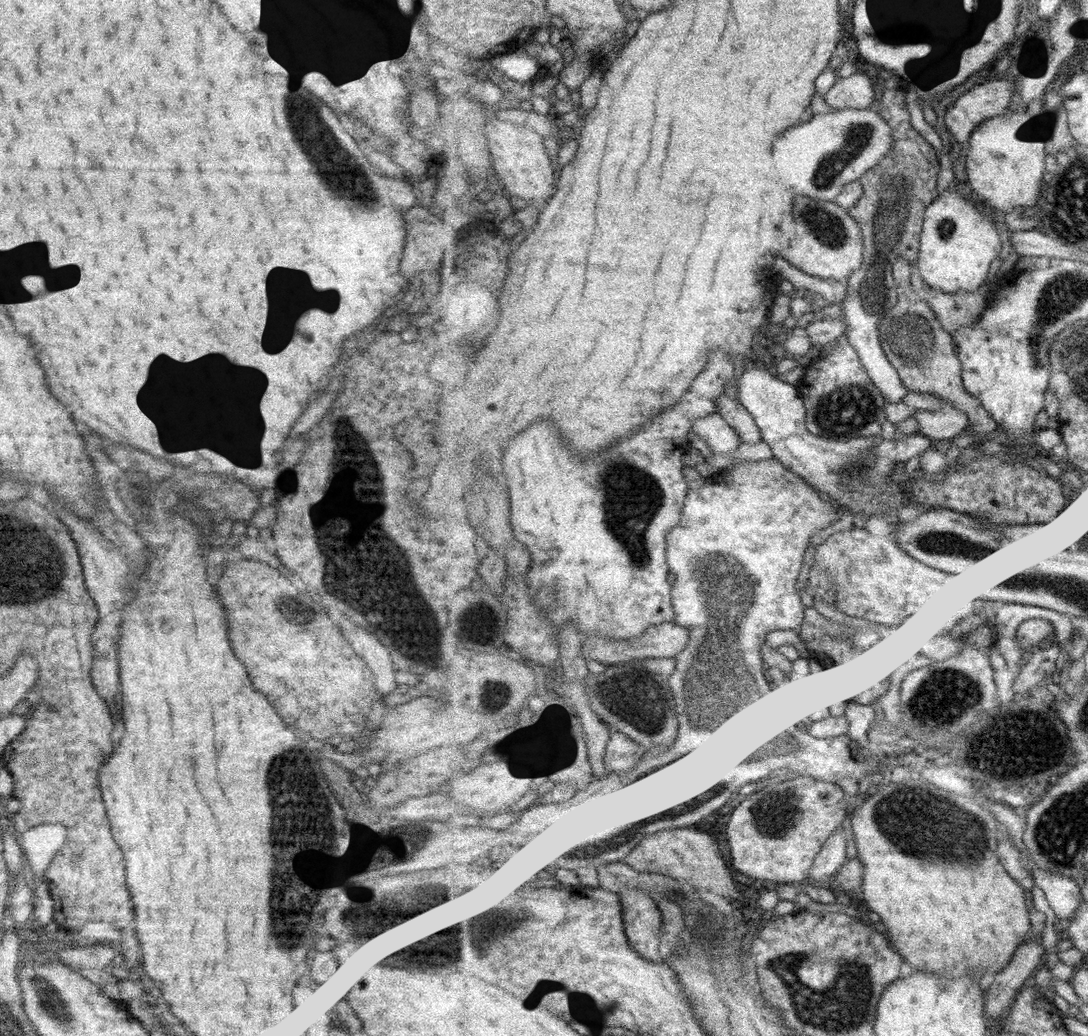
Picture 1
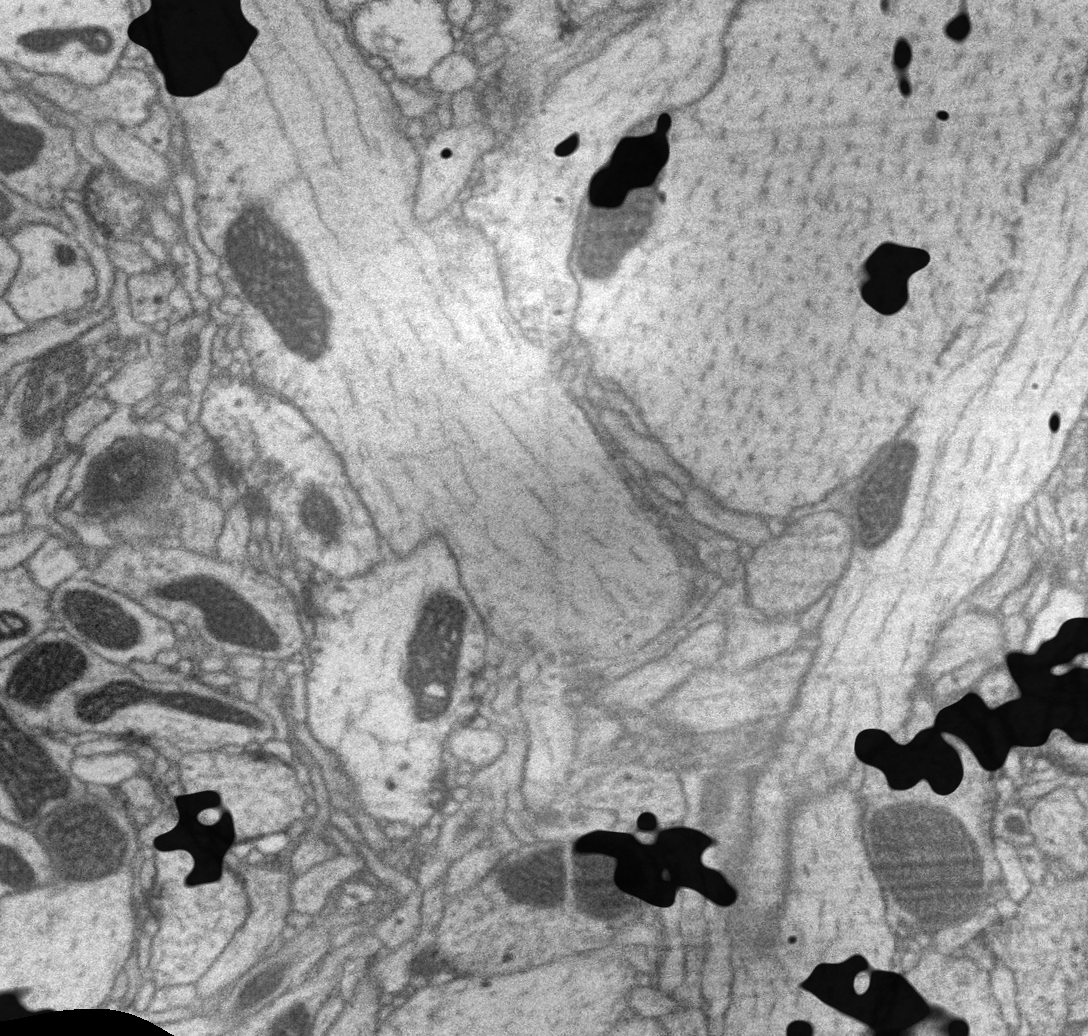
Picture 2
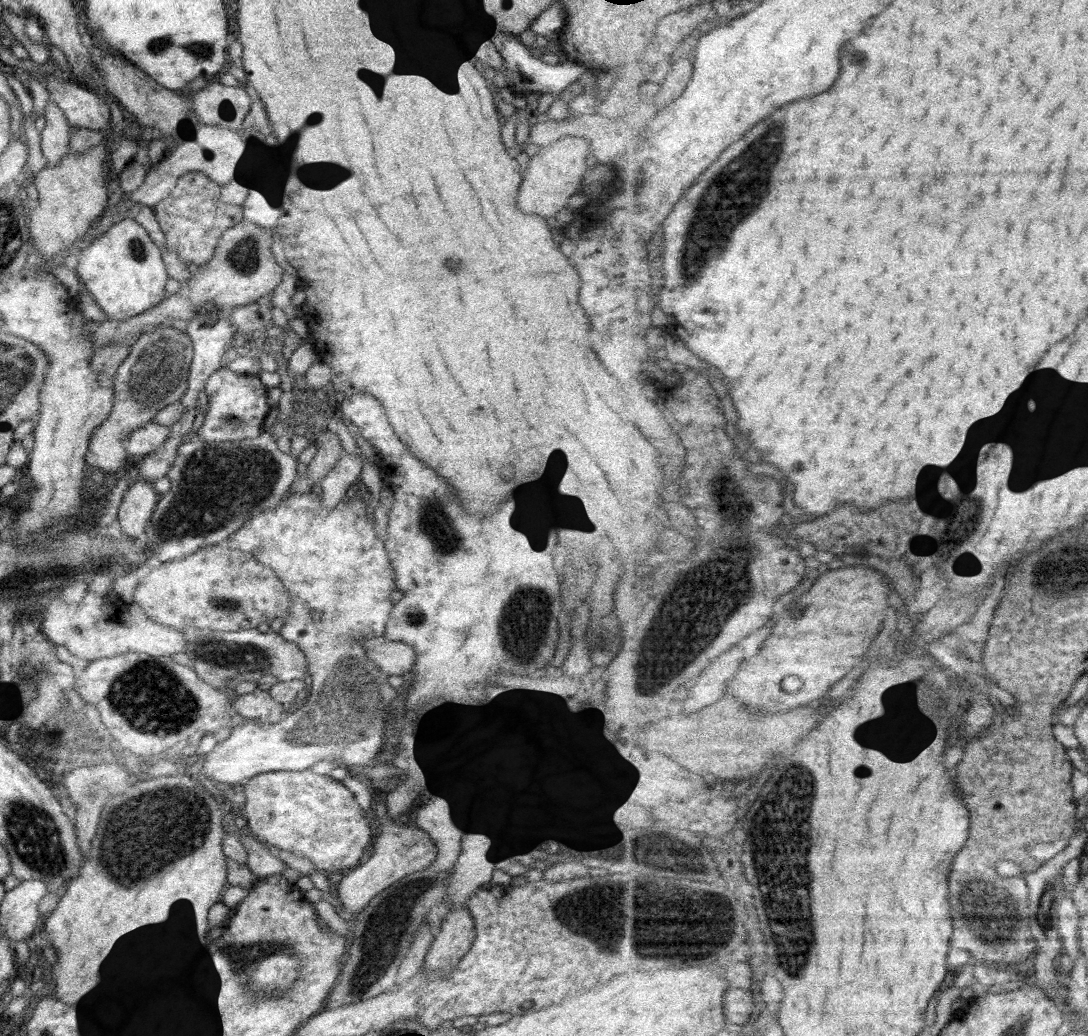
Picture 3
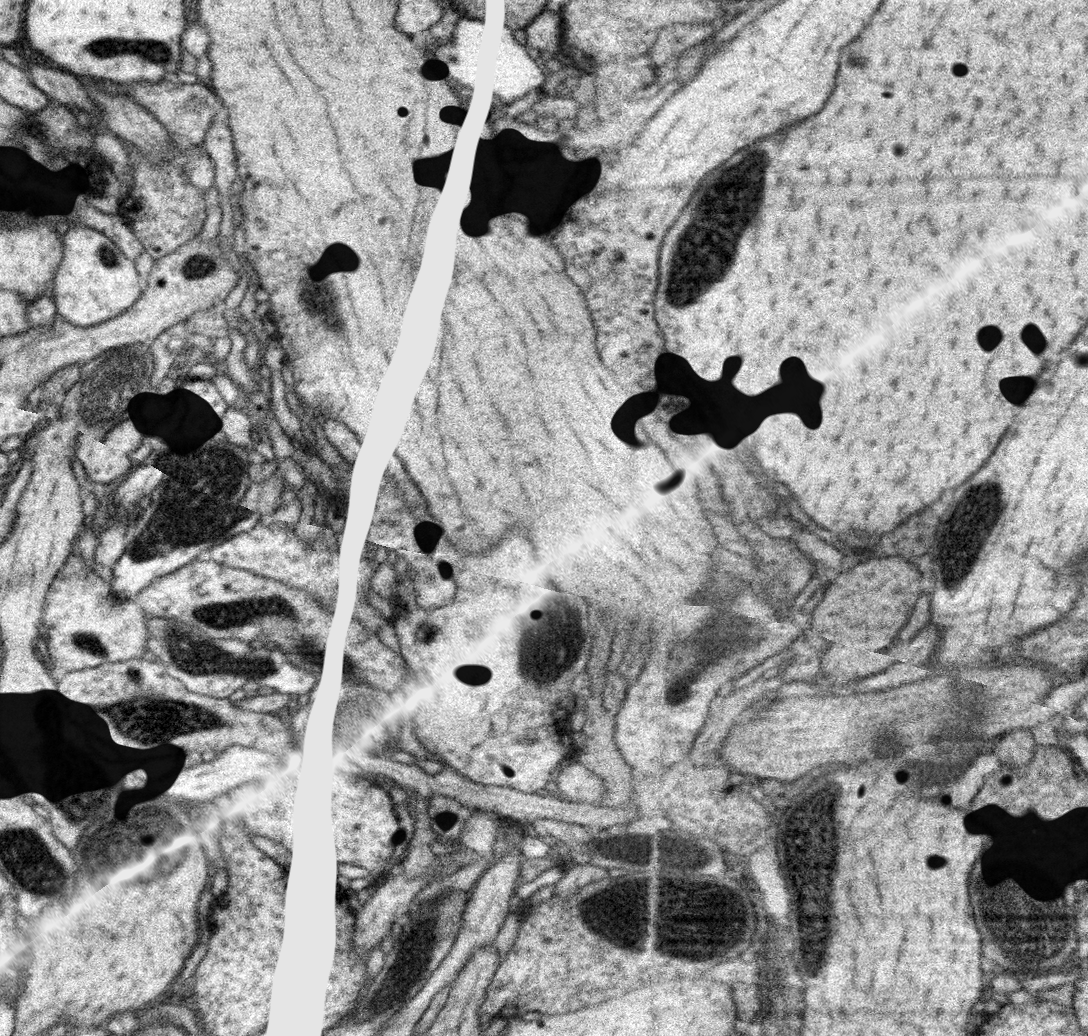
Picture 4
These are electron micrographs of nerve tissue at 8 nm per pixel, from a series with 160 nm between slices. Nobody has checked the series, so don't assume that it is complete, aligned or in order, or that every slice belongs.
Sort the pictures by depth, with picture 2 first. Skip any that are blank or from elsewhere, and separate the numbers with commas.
2, 4, 3, 1

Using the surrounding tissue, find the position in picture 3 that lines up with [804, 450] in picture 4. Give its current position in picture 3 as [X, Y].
[792, 456]

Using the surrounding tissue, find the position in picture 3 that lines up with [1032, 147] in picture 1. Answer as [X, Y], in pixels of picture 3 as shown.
[47, 160]

